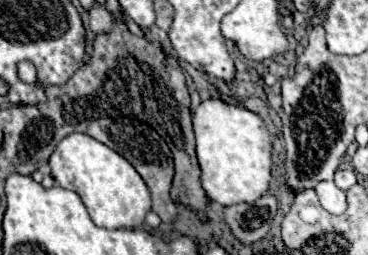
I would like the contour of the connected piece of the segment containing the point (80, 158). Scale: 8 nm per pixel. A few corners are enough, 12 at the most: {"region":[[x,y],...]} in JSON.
{"region":[[72,133],[48,159],[98,227],[134,229],[150,211],[136,169]]}

